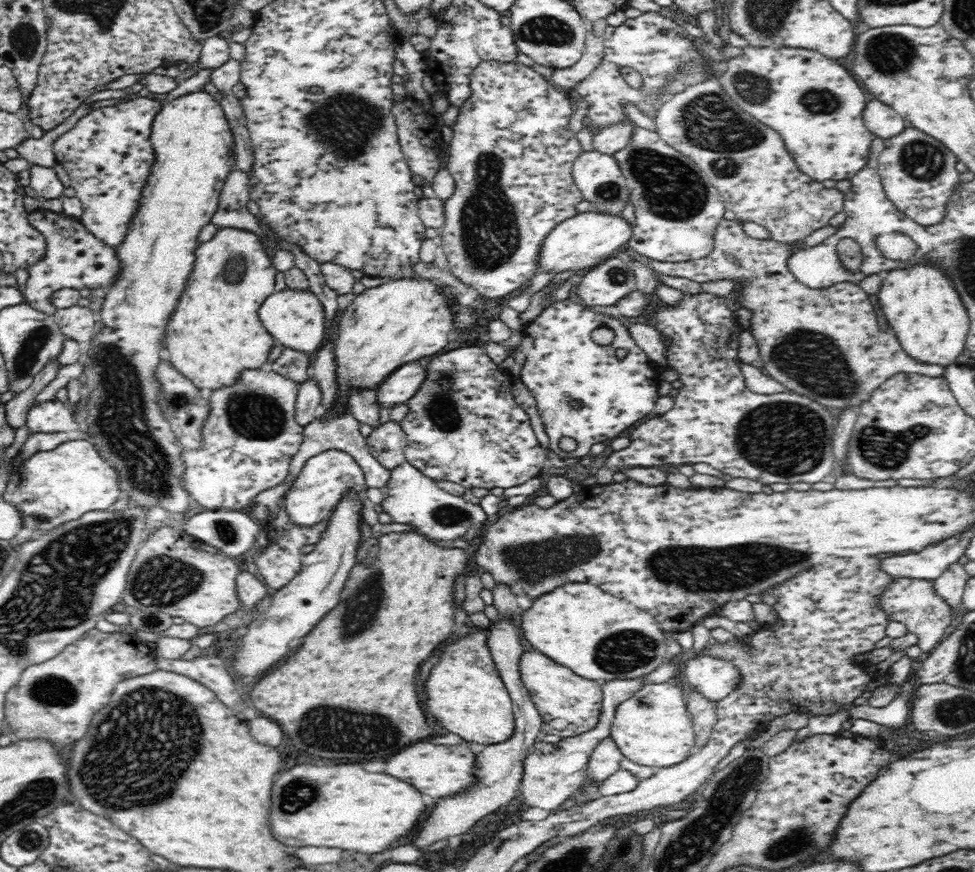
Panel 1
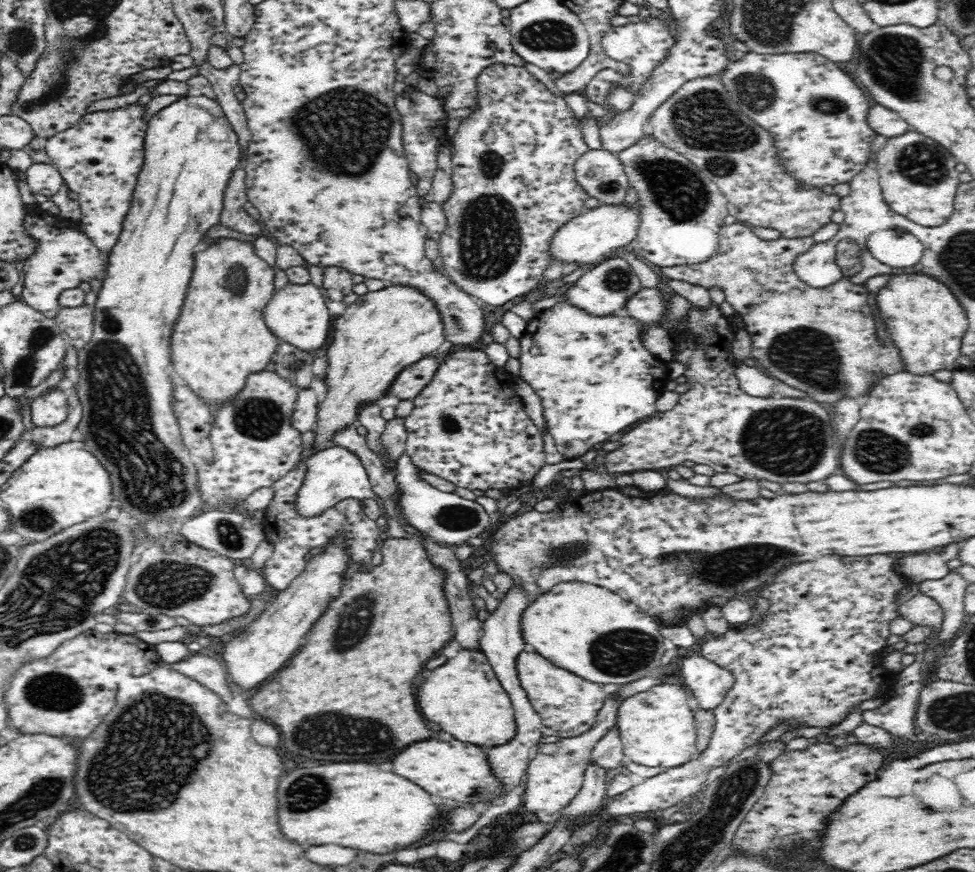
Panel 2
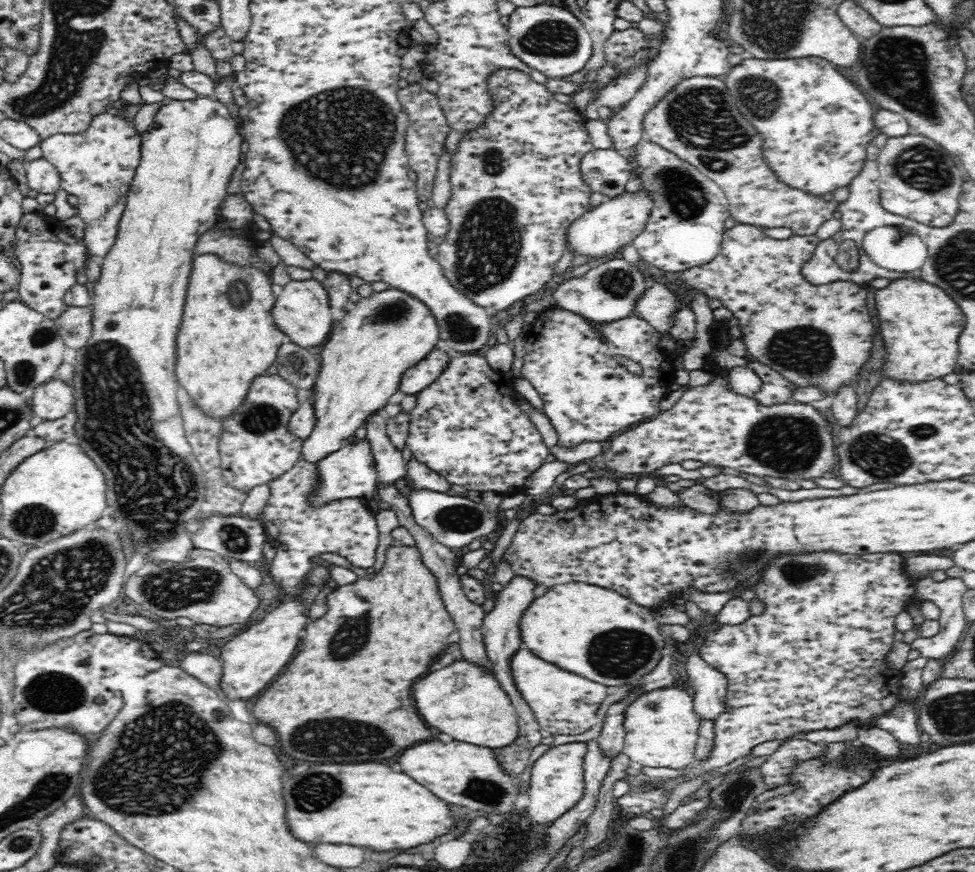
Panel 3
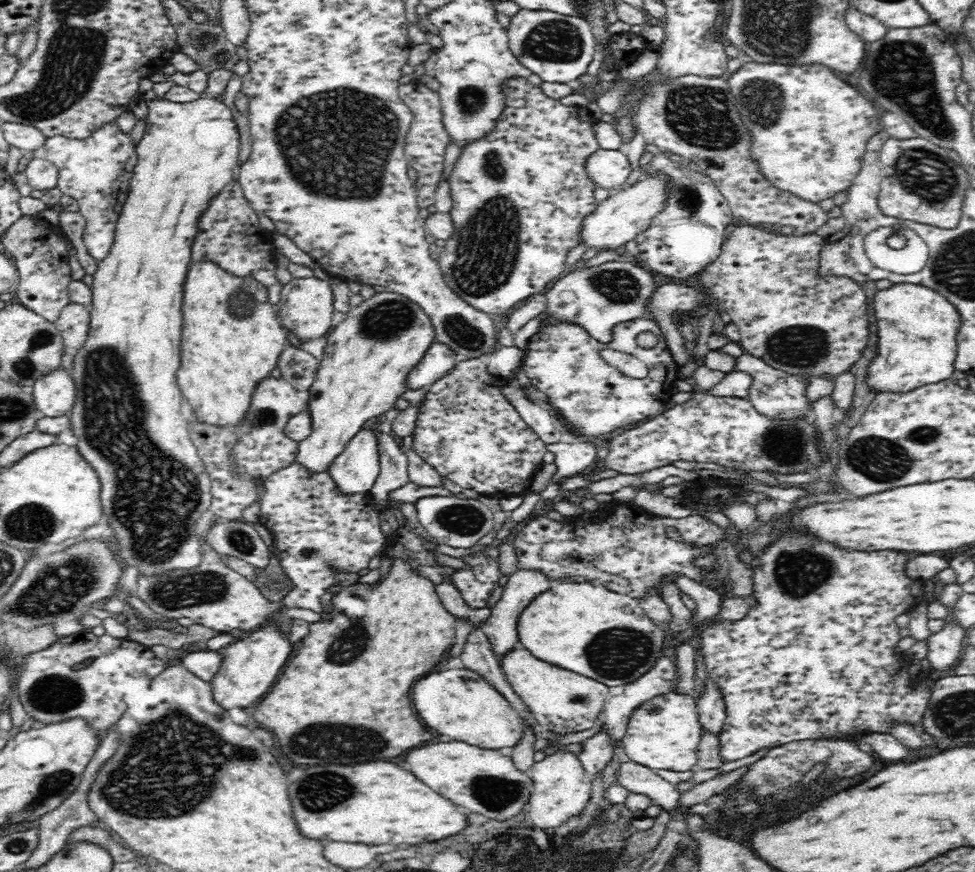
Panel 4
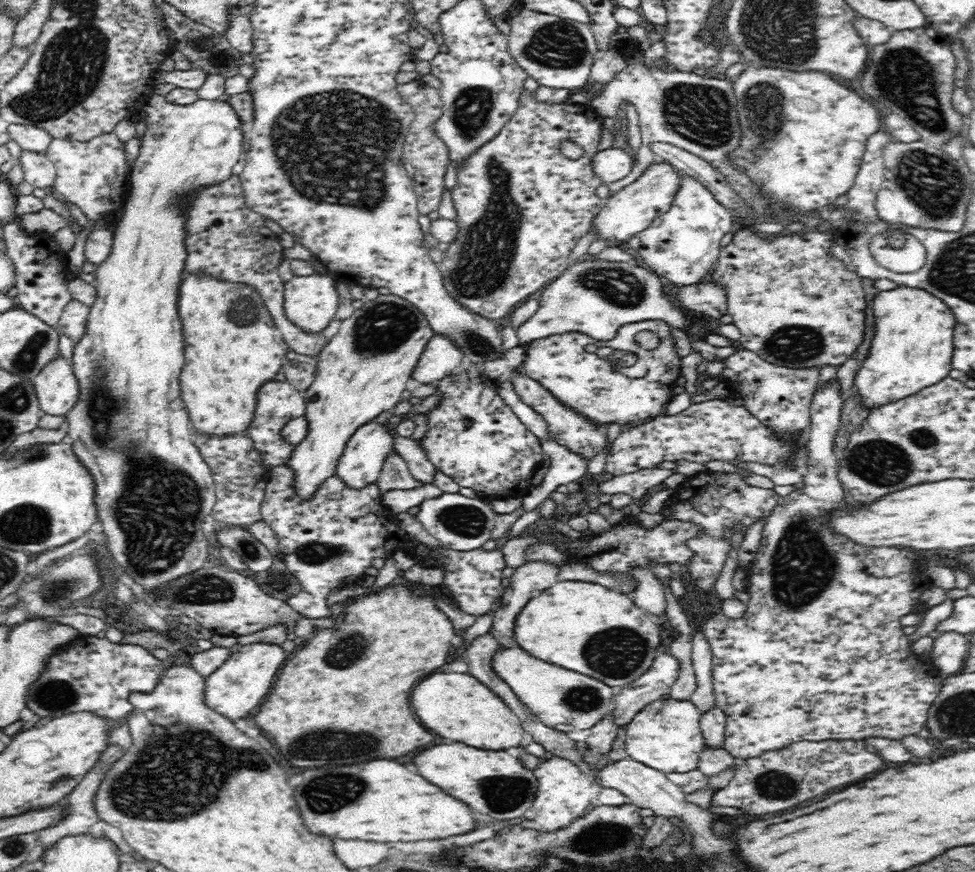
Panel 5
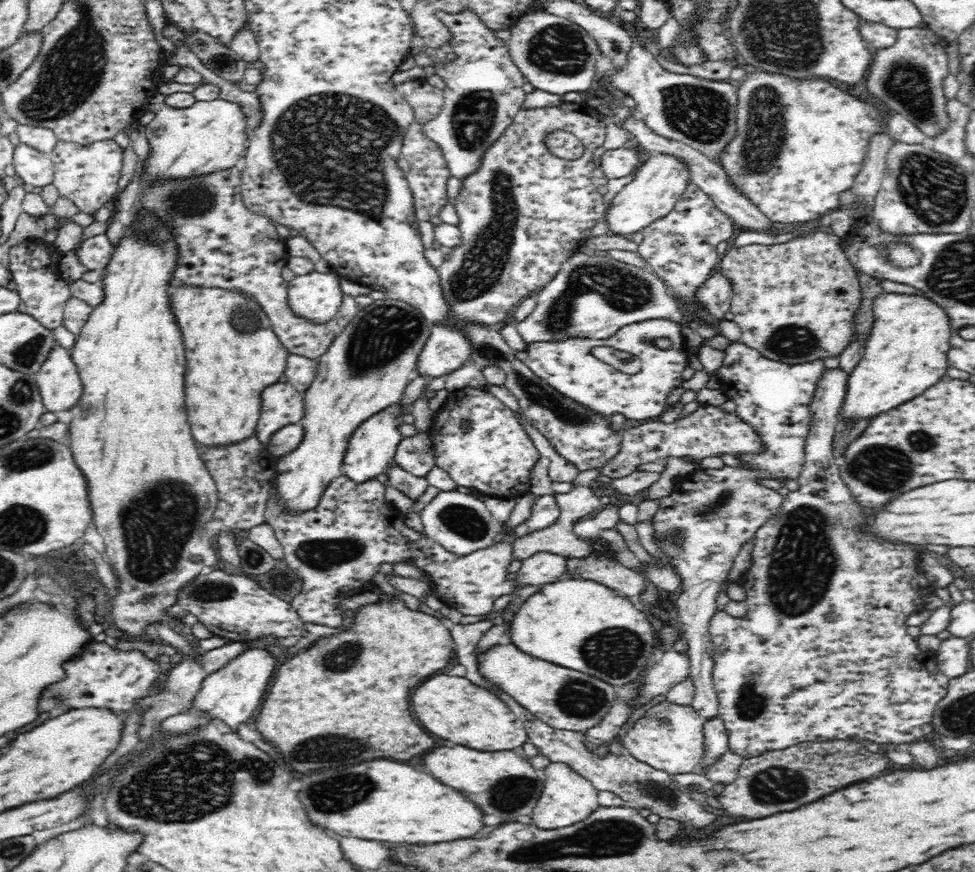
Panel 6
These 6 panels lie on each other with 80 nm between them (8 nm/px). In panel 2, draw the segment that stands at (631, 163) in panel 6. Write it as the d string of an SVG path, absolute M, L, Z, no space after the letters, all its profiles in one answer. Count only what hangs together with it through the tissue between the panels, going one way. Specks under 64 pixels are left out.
M589 148L588 152L582 154L574 164L574 176L588 196L596 198L601 205L622 205L629 189L628 177L624 172L622 161L618 159L616 153L604 149L592 150Z

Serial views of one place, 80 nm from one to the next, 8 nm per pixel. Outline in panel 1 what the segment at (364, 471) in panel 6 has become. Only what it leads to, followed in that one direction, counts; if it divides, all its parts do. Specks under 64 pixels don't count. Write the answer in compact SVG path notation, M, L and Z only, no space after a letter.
M338 449L325 450L304 462L300 474L294 480L290 490L283 496L284 512L292 526L312 528L330 516L338 500L348 490L362 492L367 487L362 467L352 456Z

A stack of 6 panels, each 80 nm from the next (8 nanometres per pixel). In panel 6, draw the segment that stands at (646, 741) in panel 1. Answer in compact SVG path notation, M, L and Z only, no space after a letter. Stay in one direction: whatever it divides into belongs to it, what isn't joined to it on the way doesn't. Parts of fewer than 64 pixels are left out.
M666 700L651 704L626 732L624 747L639 762L663 770L665 774L693 772L701 764L705 752L704 722L706 719L692 705L678 705Z

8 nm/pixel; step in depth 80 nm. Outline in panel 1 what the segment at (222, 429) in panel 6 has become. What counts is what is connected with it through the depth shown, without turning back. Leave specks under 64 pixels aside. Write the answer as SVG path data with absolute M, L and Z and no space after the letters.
M217 226L214 236L200 244L195 251L195 262L186 287L166 323L164 340L170 353L170 361L187 379L198 387L211 391L234 385L238 372L244 369L260 369L268 362L268 354L274 348L275 338L259 320L262 302L275 293L278 270L273 266L262 237L241 228Z

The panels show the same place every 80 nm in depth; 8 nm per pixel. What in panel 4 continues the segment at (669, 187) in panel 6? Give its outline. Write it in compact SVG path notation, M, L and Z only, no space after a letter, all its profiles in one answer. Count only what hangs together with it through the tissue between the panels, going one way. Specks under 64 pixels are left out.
M656 175L646 177L636 184L622 188L609 195L590 212L580 226L580 240L588 249L601 251L616 251L620 246L634 240L644 232L652 222L654 216L664 208L666 202L666 177Z

